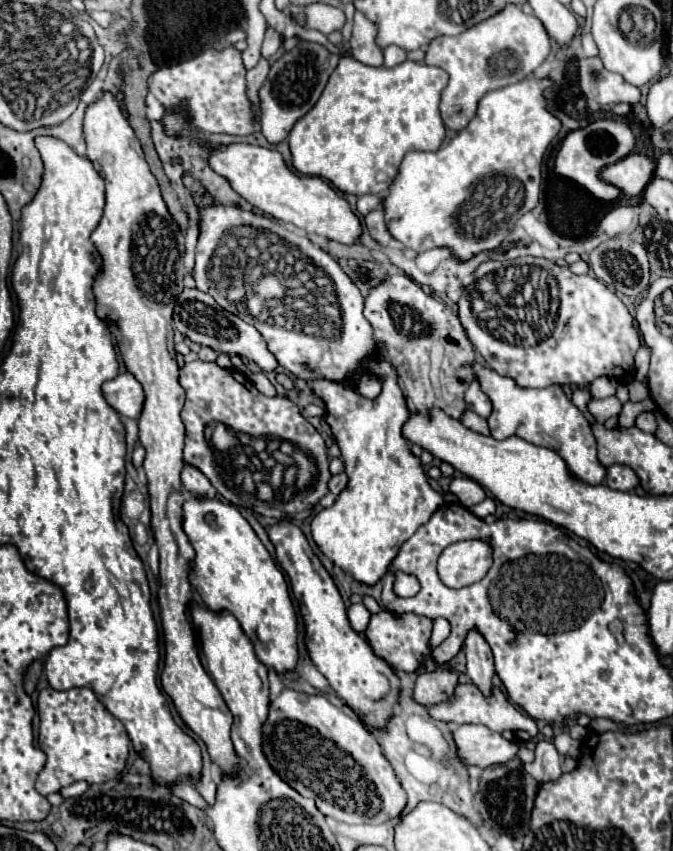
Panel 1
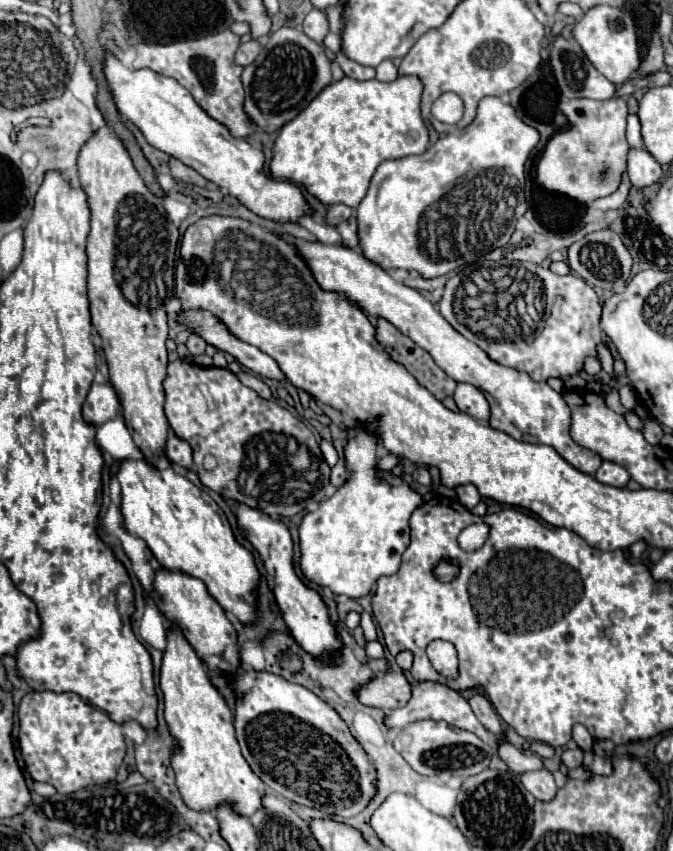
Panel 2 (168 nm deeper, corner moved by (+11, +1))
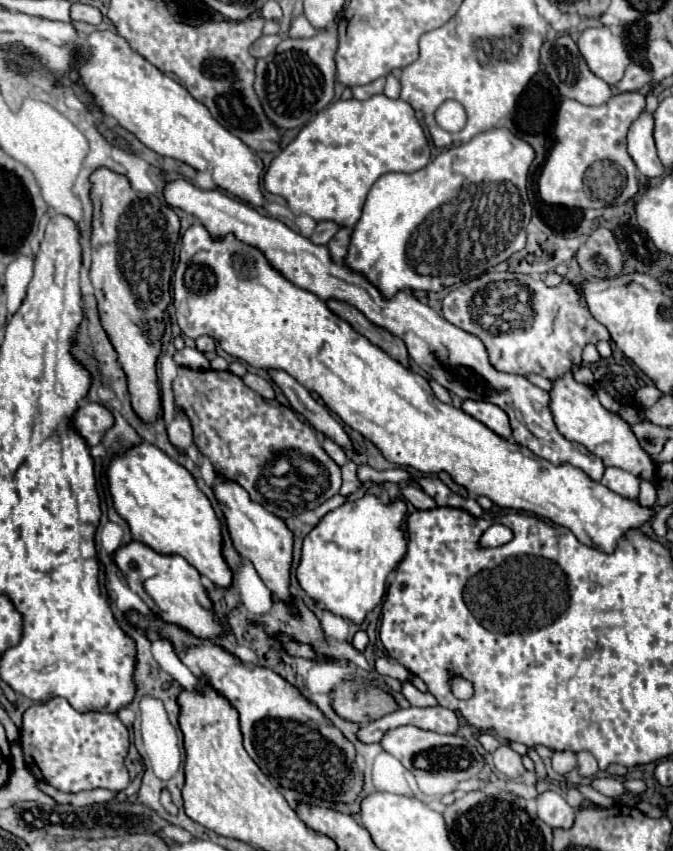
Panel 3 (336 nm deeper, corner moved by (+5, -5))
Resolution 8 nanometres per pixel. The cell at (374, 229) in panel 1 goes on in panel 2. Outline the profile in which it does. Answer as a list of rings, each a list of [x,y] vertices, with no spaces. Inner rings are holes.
[[[349,218],[345,220],[341,226],[337,226],[337,232],[341,234],[341,240],[343,240],[343,246],[347,248],[357,248],[359,244],[359,238],[357,238],[357,218]]]

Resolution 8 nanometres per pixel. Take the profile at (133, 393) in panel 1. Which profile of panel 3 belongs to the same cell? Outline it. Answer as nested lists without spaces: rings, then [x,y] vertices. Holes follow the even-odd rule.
[[[83,402],[73,416],[73,428],[87,440],[89,446],[97,446],[113,422],[111,410],[99,402]]]

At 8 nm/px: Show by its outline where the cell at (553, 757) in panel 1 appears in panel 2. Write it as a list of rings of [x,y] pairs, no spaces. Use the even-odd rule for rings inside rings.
[[[547,768],[537,770],[537,772],[525,772],[521,776],[521,782],[539,802],[551,802],[553,794],[557,794],[557,786]]]

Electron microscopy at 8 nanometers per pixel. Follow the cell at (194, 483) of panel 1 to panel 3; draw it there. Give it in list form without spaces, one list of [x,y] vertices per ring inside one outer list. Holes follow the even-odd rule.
[[[175,410],[175,418],[167,426],[167,434],[169,434],[169,442],[181,452],[187,452],[187,448],[193,446],[191,424],[189,424],[189,420],[185,418],[185,414],[181,410]]]

